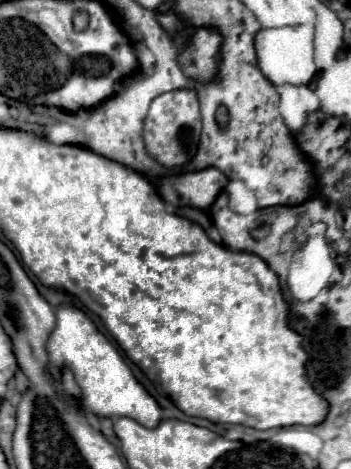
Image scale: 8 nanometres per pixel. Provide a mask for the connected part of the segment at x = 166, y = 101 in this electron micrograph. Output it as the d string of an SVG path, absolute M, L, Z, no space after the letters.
M182 88L182 90L172 90L166 94L160 94L152 106L150 112L146 116L144 122L144 142L148 152L166 168L174 168L174 166L182 166L184 162L188 162L198 148L198 140L200 140L200 102L198 102L198 94L194 88Z

